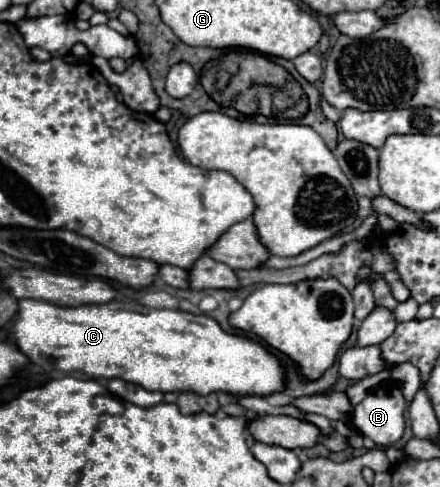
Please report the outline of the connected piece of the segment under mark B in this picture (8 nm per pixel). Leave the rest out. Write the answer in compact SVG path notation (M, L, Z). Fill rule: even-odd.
M383 386L355 406L351 422L363 436L387 448L403 436L405 406L407 400L397 386Z

